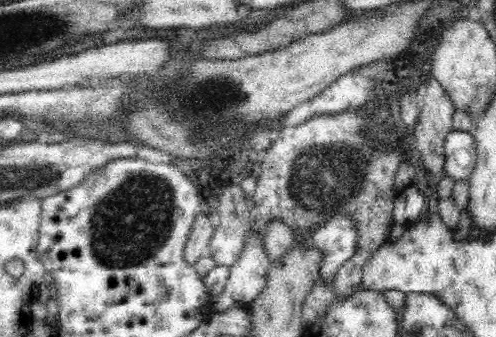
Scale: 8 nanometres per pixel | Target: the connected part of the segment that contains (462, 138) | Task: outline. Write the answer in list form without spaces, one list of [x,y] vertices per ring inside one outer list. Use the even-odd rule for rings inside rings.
[[[450,131],[444,140],[444,171],[452,181],[470,177],[476,164],[475,140],[470,131]]]

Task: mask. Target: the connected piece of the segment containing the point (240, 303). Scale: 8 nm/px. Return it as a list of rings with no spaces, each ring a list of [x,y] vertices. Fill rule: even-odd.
[[[259,236],[248,238],[240,260],[231,266],[225,290],[211,297],[210,310],[223,312],[229,309],[245,309],[267,283],[271,262],[265,254],[263,240]]]

